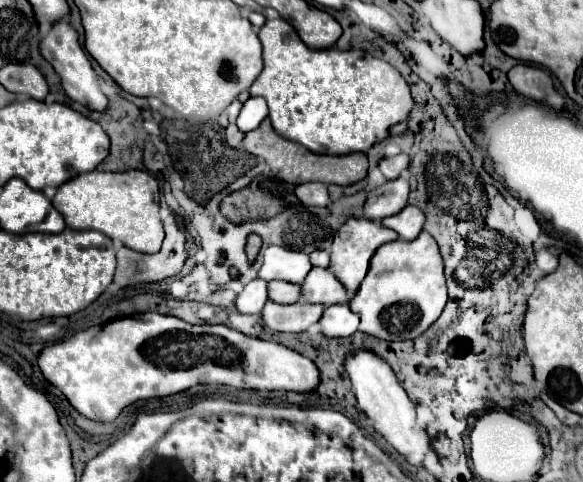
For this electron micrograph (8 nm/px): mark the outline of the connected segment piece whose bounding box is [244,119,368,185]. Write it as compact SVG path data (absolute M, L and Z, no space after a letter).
M268 119L258 129L246 133L244 149L256 157L262 157L270 165L274 177L278 177L286 183L292 183L292 185L300 185L306 181L322 181L326 185L330 185L330 183L352 185L352 183L364 179L366 171L368 171L368 159L364 153L352 153L352 155L340 155L340 157L316 155L316 153L300 147L298 143L286 141L284 137L276 135L276 131L272 131L272 125L268 123Z

